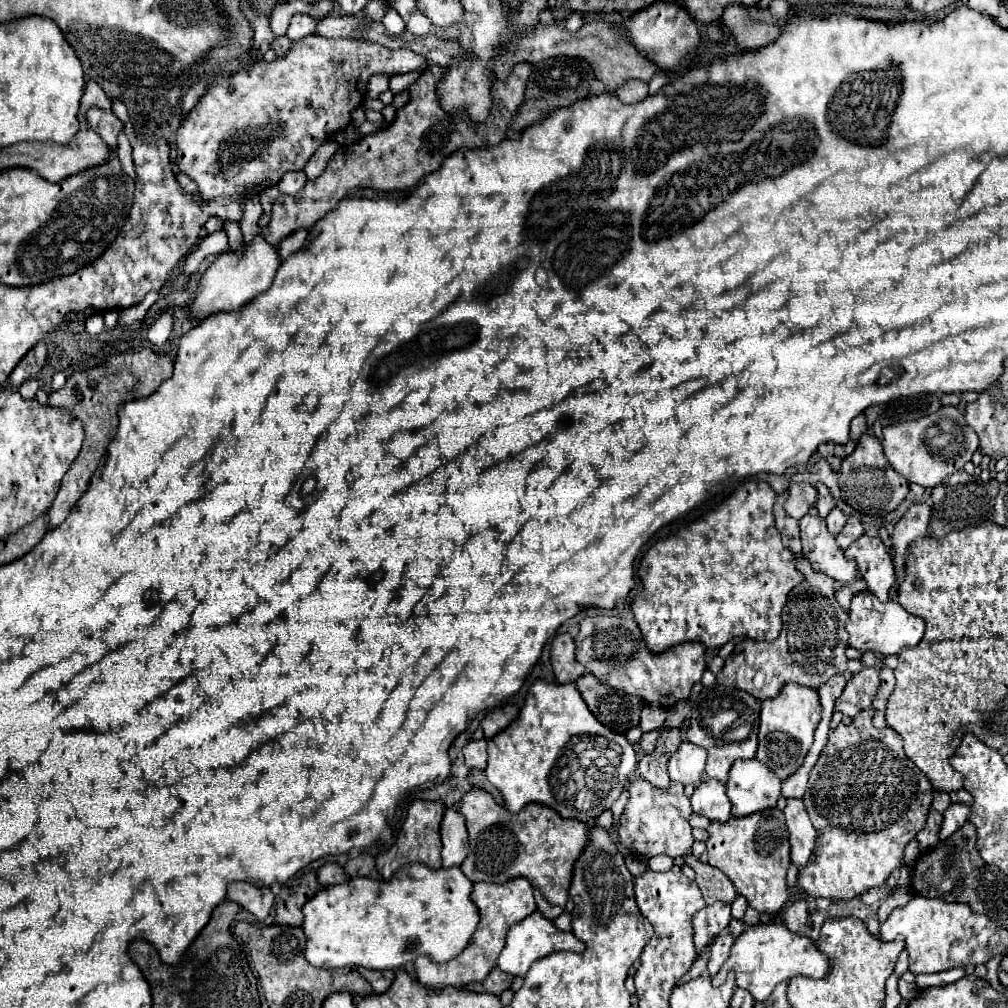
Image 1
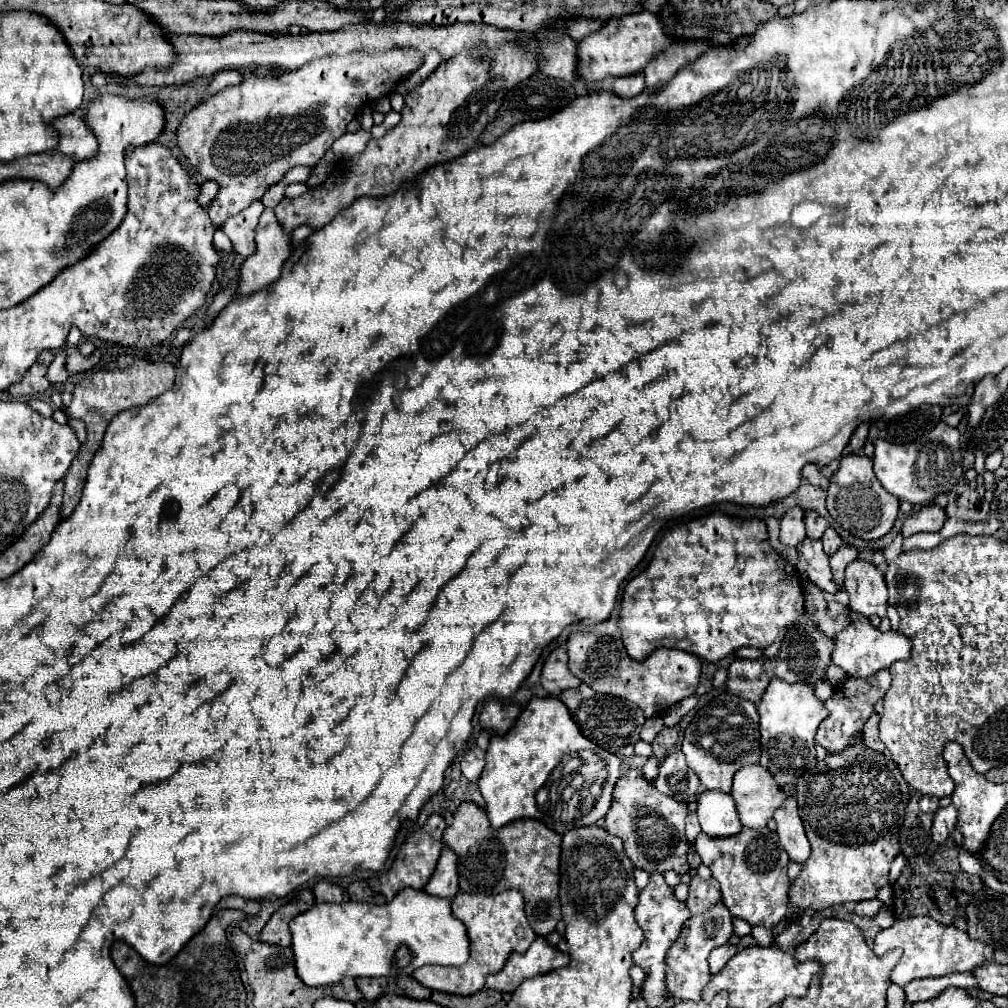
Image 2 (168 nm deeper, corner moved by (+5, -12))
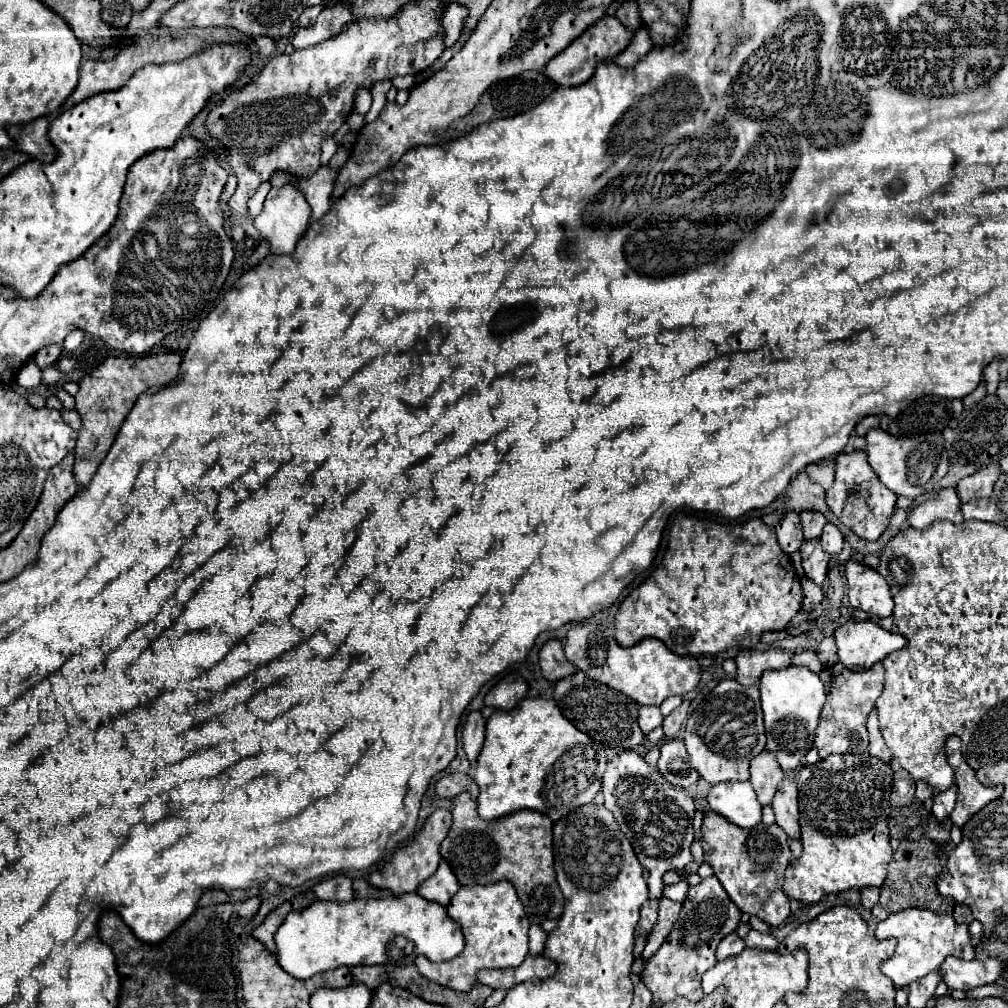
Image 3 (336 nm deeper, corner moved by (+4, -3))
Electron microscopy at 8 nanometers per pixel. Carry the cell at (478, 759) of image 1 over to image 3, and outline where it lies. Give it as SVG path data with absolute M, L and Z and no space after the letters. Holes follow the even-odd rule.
M480 710L470 712L466 718L466 724L462 728L464 752L470 762L476 762L476 758L480 754L480 748L484 744L484 728L486 728L486 720L482 718L482 712Z

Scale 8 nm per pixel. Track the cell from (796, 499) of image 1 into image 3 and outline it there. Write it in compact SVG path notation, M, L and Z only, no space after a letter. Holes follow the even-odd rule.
M788 512L780 524L776 526L776 536L778 536L778 544L786 554L792 554L800 548L800 544L804 542L802 538L802 524L800 524L800 516L798 512Z

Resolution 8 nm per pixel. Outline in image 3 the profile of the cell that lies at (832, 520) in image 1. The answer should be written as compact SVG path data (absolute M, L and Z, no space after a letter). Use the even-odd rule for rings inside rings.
M826 524L824 526L824 532L820 536L820 544L822 548L830 554L830 556L836 556L840 550L842 550L842 544L844 544L844 538L842 538L842 532L834 526L834 524Z

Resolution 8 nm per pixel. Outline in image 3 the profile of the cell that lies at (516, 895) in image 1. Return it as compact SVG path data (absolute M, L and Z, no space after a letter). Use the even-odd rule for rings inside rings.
M500 880L488 886L462 886L448 904L448 916L460 924L466 938L464 952L448 962L430 962L424 956L416 958L420 974L440 986L466 992L476 982L476 972L482 968L516 968L524 962L528 954L528 928L530 920L518 900L516 888L508 880Z

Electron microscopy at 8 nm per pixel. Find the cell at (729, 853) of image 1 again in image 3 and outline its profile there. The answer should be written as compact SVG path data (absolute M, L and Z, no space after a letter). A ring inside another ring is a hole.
M704 812L702 824L702 850L704 860L712 866L714 876L720 880L732 902L750 916L758 916L768 926L782 926L790 914L790 900L782 892L784 870L792 862L792 852L786 842L786 834L778 824L766 826L758 824L756 828L740 828L718 812Z

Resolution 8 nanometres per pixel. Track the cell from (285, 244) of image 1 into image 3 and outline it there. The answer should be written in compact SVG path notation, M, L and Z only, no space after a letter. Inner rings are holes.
M322 166L316 174L310 177L301 177L296 185L302 192L308 204L312 206L312 220L318 220L322 214L328 212L332 206L332 192L336 184L336 172L328 166Z

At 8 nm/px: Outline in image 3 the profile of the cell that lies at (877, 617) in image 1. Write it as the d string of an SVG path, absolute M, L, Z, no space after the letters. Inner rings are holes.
M848 620L834 630L834 640L838 646L840 662L854 672L864 672L876 662L884 660L888 654L902 650L906 638L882 630L876 622Z

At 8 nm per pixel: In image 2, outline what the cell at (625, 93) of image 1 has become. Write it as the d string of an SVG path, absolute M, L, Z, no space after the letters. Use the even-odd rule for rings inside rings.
M643 75L639 77L621 77L613 83L613 91L615 95L623 97L623 99L631 99L631 97L637 97L641 91L643 91Z

